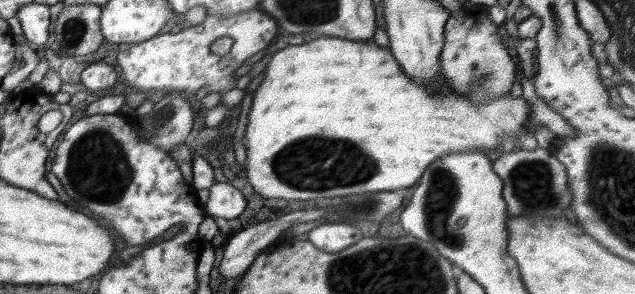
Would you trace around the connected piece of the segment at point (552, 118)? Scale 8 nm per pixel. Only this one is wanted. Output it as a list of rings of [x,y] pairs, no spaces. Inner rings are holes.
[[[507,46],[507,51],[509,52],[509,56],[511,56],[513,62],[515,62],[516,68],[516,76],[515,79],[520,78],[520,83],[523,90],[523,98],[531,104],[531,117],[535,126],[545,125],[551,131],[556,133],[558,137],[570,137],[573,138],[576,135],[576,131],[572,125],[569,124],[567,119],[565,119],[561,114],[557,111],[553,110],[551,106],[549,106],[543,99],[539,99],[534,87],[533,80],[529,80],[524,72],[520,71],[518,68],[521,64],[518,58],[518,52],[515,48],[511,48],[511,46]]]

